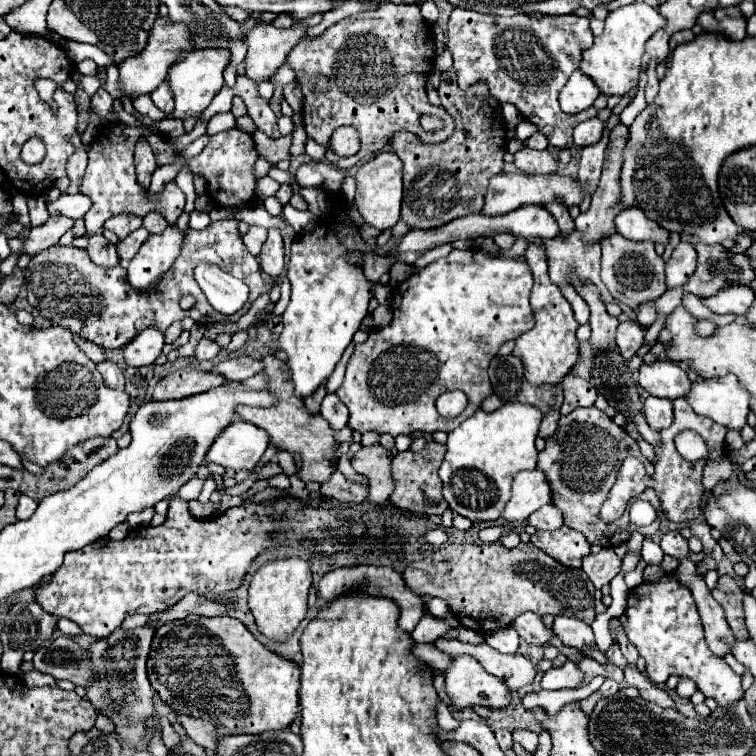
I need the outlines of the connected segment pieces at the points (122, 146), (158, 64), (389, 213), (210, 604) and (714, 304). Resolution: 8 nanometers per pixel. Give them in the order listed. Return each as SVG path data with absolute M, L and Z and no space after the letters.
M121 122L113 124L113 128L105 128L93 148L89 150L89 166L87 172L81 180L79 190L83 194L89 194L89 198L93 200L93 208L85 214L85 228L89 234L97 234L105 220L109 220L111 216L117 216L121 212L129 212L129 214L137 214L137 216L145 216L151 210L157 210L165 216L165 220L169 220L169 224L175 224L175 220L179 218L179 214L183 212L185 206L185 194L177 188L175 182L169 182L161 194L155 194L151 198L147 198L145 190L137 184L135 180L135 166L133 166L133 146L135 142L145 136L147 140L165 140L159 134L151 134L145 128L129 128Z
M159 16L155 20L151 32L149 32L145 48L139 54L135 54L131 58L125 58L119 64L121 96L135 98L135 96L141 96L141 94L149 94L165 80L165 72L169 72L169 64L175 64L177 60L183 58L183 56L179 56L179 52L185 48L185 40L177 40L177 38L179 38L177 24L169 24L169 20L165 16Z
M381 152L357 170L357 174L355 174L355 182L357 182L355 206L357 206L359 214L363 216L365 224L377 228L379 232L389 230L397 224L403 199L402 176L403 163L395 152Z
M187 594L185 598L181 598L173 608L167 608L167 612L159 612L159 614L151 614L149 622L155 624L155 628L159 628L161 624L169 622L169 620L179 620L185 618L187 614L199 614L199 616L223 616L227 614L227 604L221 600L209 600L207 596L201 594Z
M725 288L725 292L719 292L717 296L703 300L703 304L713 312L735 314L737 318L745 320L753 300L755 300L755 294L751 288Z

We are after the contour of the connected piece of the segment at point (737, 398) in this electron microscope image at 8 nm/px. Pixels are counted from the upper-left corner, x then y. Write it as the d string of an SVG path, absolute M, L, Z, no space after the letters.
M735 376L697 380L693 382L687 400L697 414L723 424L729 430L741 430L751 412L751 396L737 384Z

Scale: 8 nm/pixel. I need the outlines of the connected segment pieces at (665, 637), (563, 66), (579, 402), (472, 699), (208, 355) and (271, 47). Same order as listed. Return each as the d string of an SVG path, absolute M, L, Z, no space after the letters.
M675 574L663 576L657 584L641 584L629 592L625 610L625 634L637 648L639 656L647 664L647 676L655 684L663 684L671 674L687 676L697 682L699 690L713 698L721 708L729 708L743 698L741 676L729 668L723 658L715 656L703 638L703 624L693 602L691 592L677 584Z
M455 8L449 18L447 38L459 88L465 90L483 80L489 86L491 96L499 102L515 104L523 118L547 136L551 146L559 150L573 148L573 128L597 114L595 108L587 108L579 114L565 114L557 102L565 80L575 68L579 68L583 52L593 44L589 18L567 14L533 20L527 14L495 16Z
M573 374L565 376L563 382L563 392L565 392L565 402L561 406L561 414L569 414L571 410L579 408L579 406L593 406L595 396L597 396L597 388L593 384L589 384L583 378L577 378Z
M471 656L453 658L443 674L451 706L457 710L471 706L507 708L511 702L511 690L485 672L485 668Z
M201 338L195 346L195 354L193 354L193 360L211 360L213 356L217 356L219 352L219 346L215 342L211 342L209 338Z
M255 24L245 34L247 56L245 56L245 76L259 82L269 80L277 68L285 62L289 50L305 34L305 28L279 30L273 24Z

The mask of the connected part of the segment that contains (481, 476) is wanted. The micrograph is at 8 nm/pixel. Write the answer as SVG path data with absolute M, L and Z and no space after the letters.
M505 404L495 412L477 410L449 434L447 454L439 468L443 496L449 508L469 520L497 520L509 500L511 480L521 470L533 470L537 462L535 438L541 412L529 404Z

